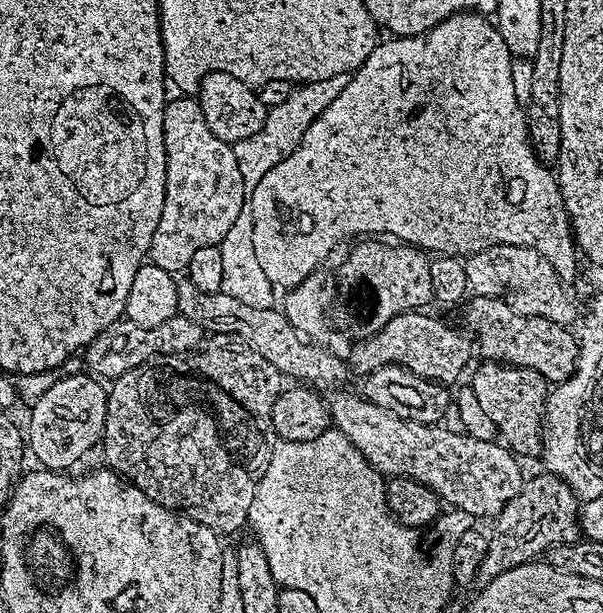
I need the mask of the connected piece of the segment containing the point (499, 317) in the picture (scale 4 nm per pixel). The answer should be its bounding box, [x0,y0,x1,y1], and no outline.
[466,296,579,384]

